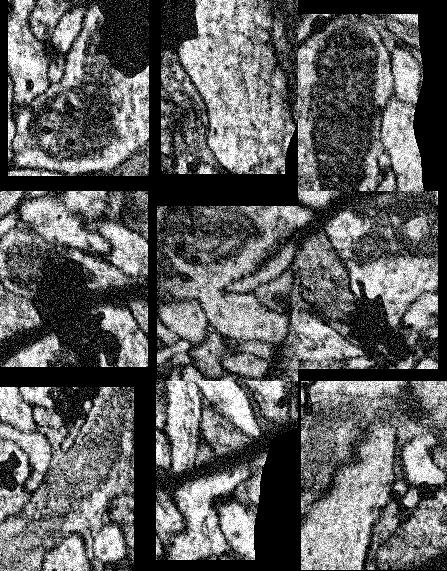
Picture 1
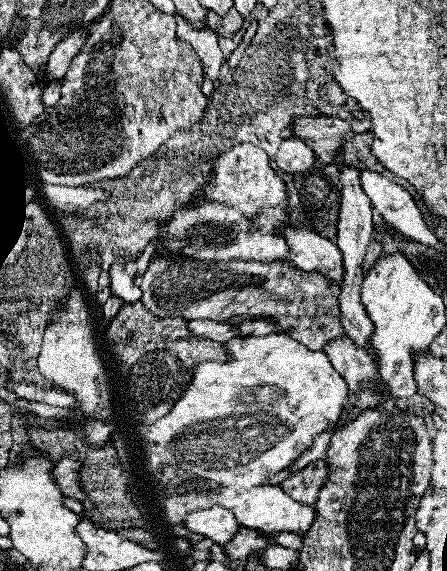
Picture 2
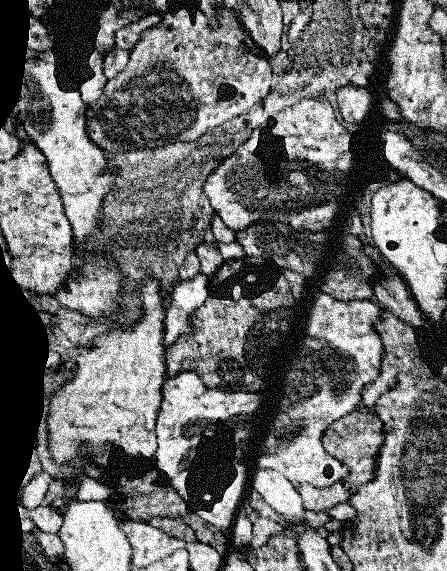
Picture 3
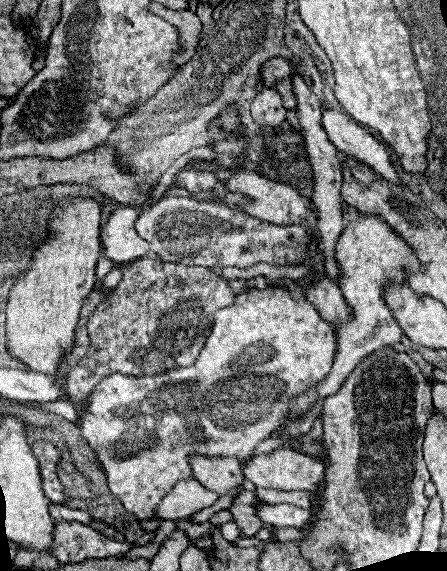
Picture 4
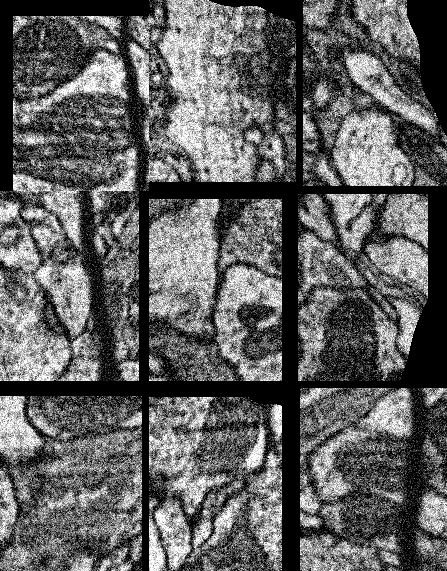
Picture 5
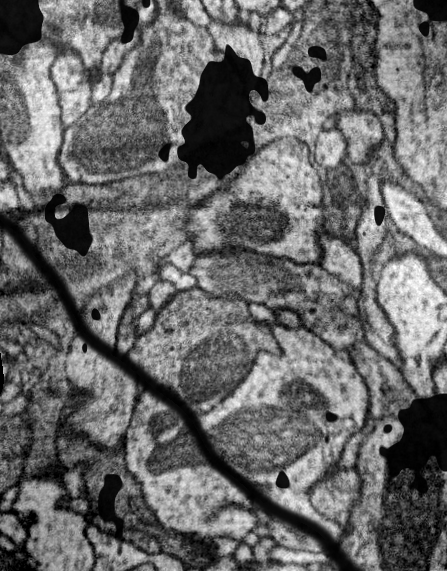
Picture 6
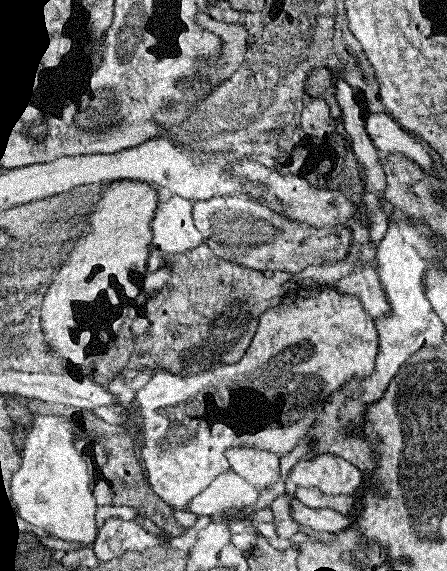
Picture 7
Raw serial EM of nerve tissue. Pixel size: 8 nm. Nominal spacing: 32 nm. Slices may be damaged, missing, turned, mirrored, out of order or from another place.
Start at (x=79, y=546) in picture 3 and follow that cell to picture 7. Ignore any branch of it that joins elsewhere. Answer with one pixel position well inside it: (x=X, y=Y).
(x=54, y=491)

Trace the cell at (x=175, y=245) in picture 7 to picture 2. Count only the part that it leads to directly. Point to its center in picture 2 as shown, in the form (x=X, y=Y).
(x=120, y=283)

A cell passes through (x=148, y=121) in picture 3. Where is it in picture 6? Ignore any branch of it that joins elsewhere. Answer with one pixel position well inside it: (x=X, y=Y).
(x=173, y=91)

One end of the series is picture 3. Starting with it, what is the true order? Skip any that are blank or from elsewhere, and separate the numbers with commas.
3, 5, 6, 2, 1, 4, 7

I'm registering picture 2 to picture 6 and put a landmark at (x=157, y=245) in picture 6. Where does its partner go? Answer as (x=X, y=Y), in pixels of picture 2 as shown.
(x=118, y=253)

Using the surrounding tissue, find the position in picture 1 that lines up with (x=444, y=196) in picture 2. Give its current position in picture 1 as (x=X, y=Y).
(x=273, y=390)

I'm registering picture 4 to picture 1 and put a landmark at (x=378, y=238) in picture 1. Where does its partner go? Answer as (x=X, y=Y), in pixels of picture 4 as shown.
(x=132, y=438)

